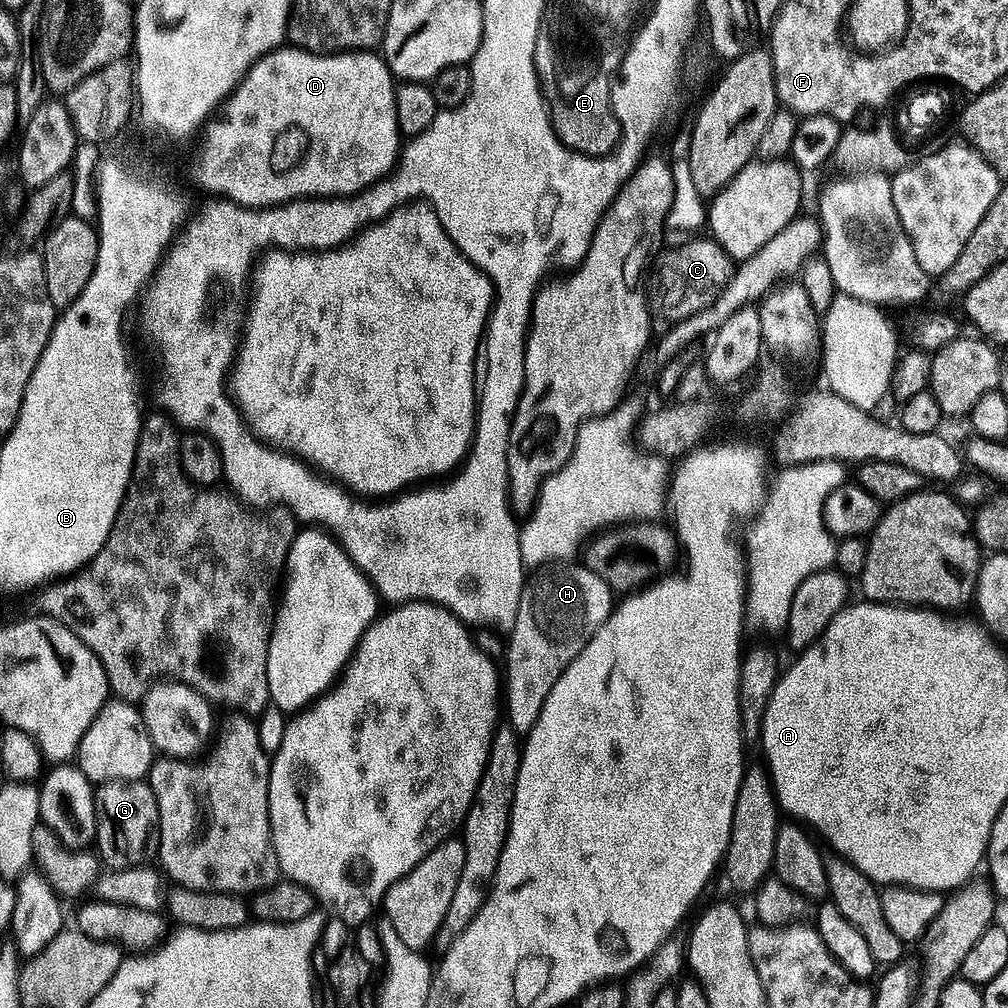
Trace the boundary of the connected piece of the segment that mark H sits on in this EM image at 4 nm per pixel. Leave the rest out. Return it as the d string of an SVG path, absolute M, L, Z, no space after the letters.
M548 565L531 575L508 638L506 718L517 735L531 732L559 678L609 620L615 605L613 590L583 565Z

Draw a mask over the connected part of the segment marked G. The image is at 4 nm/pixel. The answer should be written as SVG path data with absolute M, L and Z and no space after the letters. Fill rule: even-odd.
M145 781L108 783L96 791L97 843L96 848L109 871L126 871L145 863L150 838L160 825L157 796ZM144 860L144 861L143 861Z

